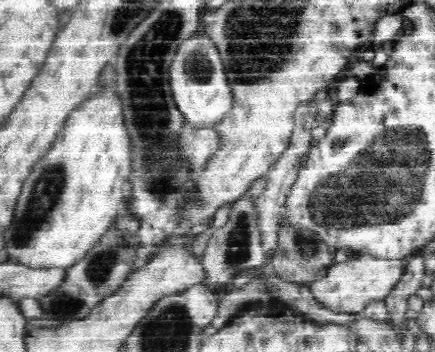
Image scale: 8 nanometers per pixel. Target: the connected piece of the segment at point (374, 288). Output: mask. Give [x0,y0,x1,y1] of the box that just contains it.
[310,254,404,314]

